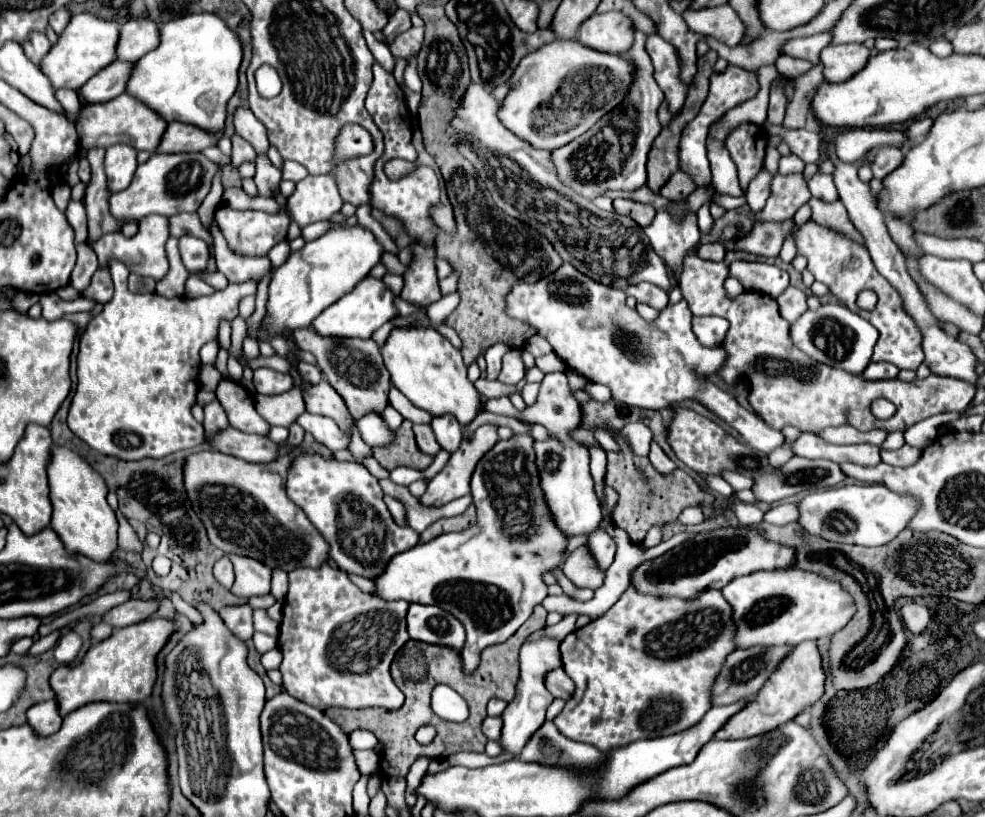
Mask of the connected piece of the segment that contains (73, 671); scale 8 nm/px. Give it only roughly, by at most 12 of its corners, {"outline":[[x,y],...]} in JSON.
{"outline":[[156,617],[92,645],[52,673],[60,715],[142,703],[176,633]]}

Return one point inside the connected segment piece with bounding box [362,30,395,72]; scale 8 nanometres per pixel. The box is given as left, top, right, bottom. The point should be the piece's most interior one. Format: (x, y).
(380, 51)

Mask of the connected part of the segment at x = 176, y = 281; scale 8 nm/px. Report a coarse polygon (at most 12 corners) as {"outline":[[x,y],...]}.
{"outline":[[176,237],[166,241],[170,271],[156,283],[162,297],[182,297],[190,271],[180,261]]}

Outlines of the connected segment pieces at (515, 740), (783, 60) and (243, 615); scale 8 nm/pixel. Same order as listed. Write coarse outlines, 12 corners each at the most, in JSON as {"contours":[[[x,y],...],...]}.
{"contours":[[[558,639],[526,641],[500,743],[520,753],[554,697],[544,677],[562,667]],[[788,55],[776,61],[782,75],[794,79],[812,65]],[[250,605],[224,607],[224,625],[240,639],[254,635]]]}

